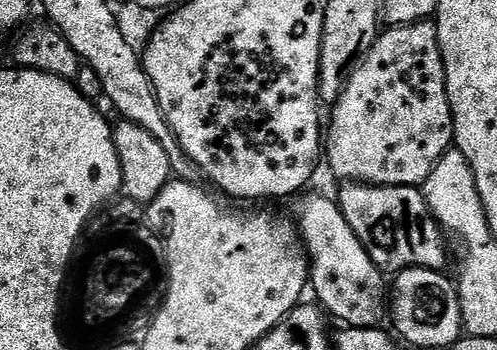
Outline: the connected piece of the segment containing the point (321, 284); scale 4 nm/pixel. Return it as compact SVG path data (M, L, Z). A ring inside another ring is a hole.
M303 192L294 199L295 215L293 221L299 231L299 237L307 251L309 259L309 286L313 291L315 289L314 301L332 319L343 322L344 327L352 326L353 328L376 328L379 322L389 310L389 282L383 278L385 271L377 264L373 264L373 256L365 252L365 244L357 240L357 232L349 228L349 220L341 212L338 201L334 197L326 198L323 194L307 194Z

